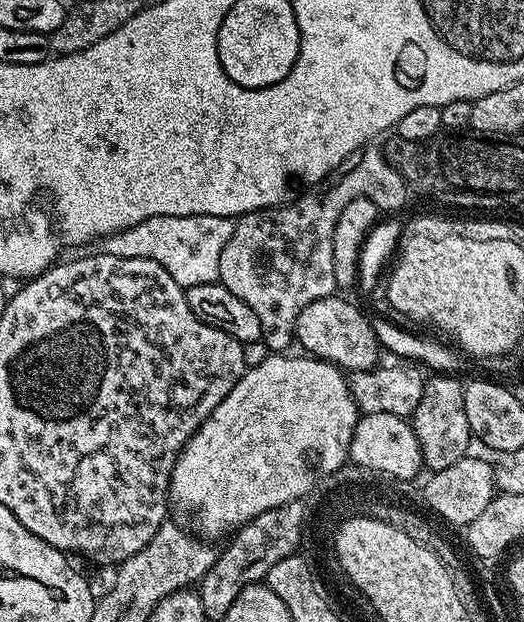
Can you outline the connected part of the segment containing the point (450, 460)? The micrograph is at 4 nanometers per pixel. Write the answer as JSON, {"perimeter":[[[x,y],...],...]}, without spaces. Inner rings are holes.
{"perimeter":[[[430,376],[425,379],[420,404],[412,415],[414,435],[422,449],[422,460],[427,471],[433,472],[456,464],[467,457],[472,443],[468,416],[464,416],[464,386],[454,376]]]}

